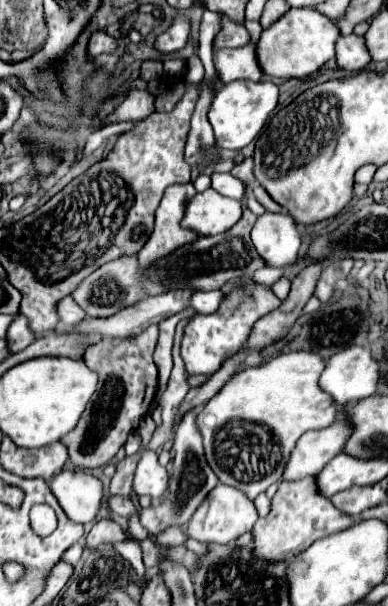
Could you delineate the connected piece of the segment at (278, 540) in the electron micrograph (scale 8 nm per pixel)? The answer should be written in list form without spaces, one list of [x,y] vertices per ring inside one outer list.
[[[308,476],[294,482],[282,482],[276,496],[272,498],[272,510],[266,518],[258,518],[256,526],[252,528],[254,536],[254,550],[262,558],[268,558],[272,562],[284,558],[292,560],[300,552],[304,552],[308,546],[312,546],[316,540],[346,530],[354,524],[354,518],[338,512],[330,498],[322,496],[318,490],[316,476]]]

